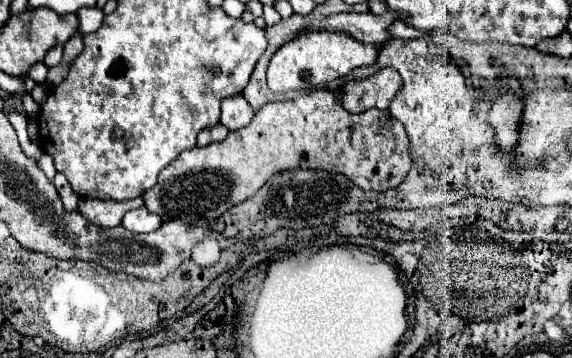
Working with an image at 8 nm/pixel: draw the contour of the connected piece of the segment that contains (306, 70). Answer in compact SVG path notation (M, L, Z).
M301 33L301 37L285 43L277 49L271 57L267 67L267 85L273 93L287 93L287 91L303 91L325 85L333 79L339 79L353 71L355 67L371 65L377 57L375 45L365 45L349 35L341 33Z

